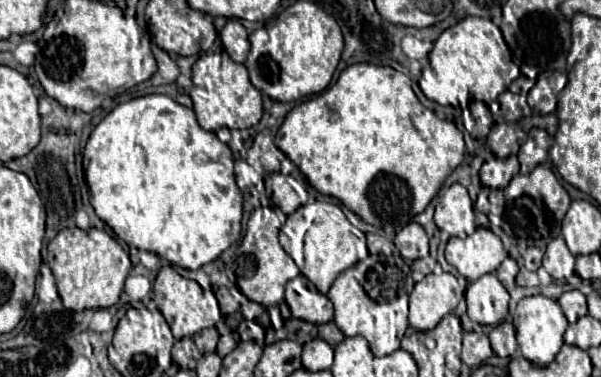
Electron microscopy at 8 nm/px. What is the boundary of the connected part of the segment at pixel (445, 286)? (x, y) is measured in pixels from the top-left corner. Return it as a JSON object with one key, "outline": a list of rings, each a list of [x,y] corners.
{"outline":[[[444,272],[440,276],[428,274],[420,280],[410,294],[410,314],[408,322],[416,330],[432,330],[436,324],[458,306],[456,290],[458,282],[452,274]]]}

